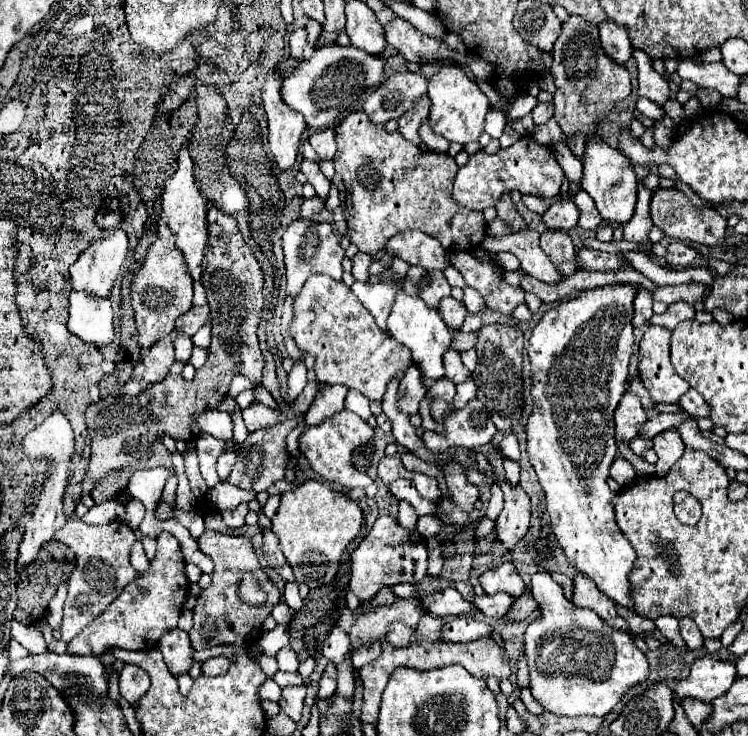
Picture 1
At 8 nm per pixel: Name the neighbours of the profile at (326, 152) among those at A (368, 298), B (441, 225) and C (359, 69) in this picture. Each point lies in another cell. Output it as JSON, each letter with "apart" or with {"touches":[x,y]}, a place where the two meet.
{"A":"apart","B":{"touches":[335,143]},"C":{"touches":[322,129]}}

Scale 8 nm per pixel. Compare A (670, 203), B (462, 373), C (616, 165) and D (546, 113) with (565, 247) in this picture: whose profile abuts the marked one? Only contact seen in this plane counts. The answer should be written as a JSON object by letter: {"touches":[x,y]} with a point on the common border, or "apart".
{"A":"apart","B":"apart","C":"apart","D":"apart"}

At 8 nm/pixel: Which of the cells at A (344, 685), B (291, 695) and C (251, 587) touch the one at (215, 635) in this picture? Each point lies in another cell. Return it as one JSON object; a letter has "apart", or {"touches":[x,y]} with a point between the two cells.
{"A":"apart","B":"apart","C":{"touches":[258,586]}}

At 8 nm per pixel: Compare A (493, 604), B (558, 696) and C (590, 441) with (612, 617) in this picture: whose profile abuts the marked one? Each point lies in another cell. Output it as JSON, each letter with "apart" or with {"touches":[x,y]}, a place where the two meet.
{"A":"apart","B":{"touches":[600,618]},"C":{"touches":[597,587]}}

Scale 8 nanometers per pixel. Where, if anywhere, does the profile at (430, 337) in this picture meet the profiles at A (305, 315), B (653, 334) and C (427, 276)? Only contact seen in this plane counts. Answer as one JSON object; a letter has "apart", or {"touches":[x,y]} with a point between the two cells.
{"A":{"touches":[403,345]},"B":"apart","C":{"touches":[418,296]}}

